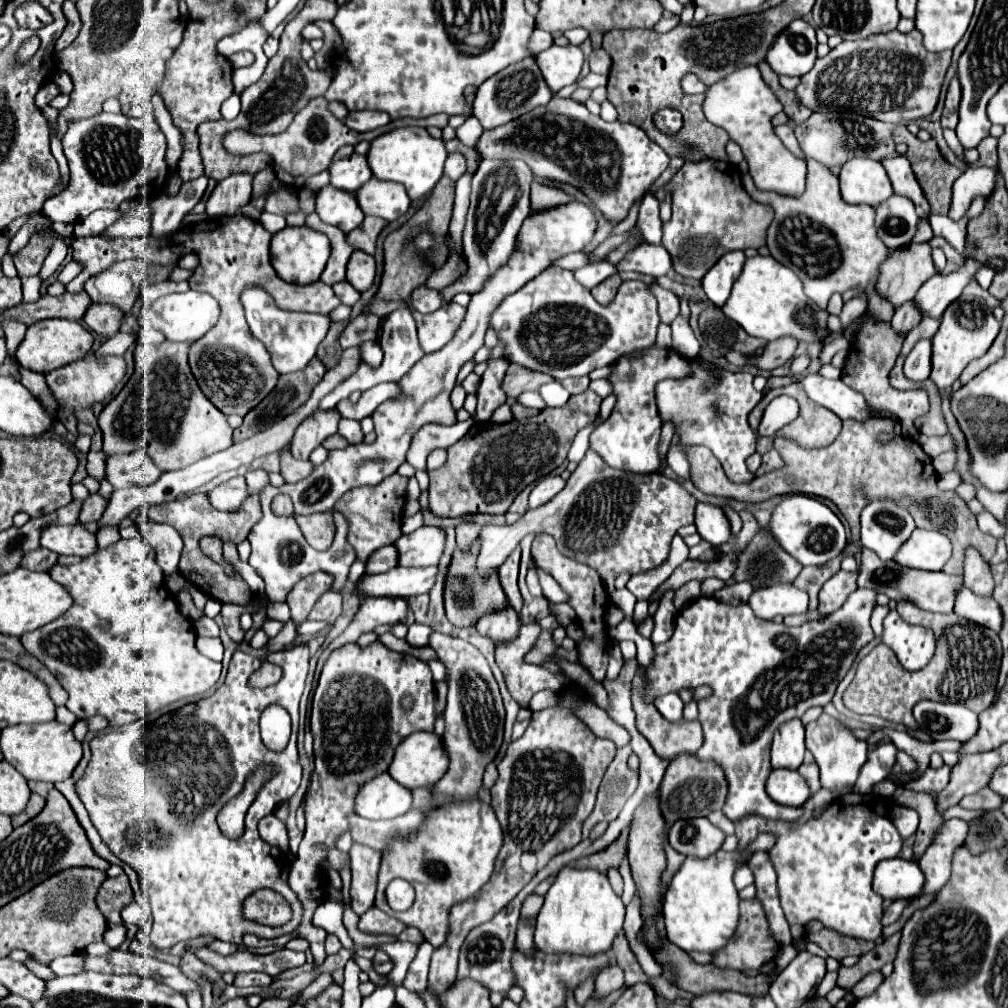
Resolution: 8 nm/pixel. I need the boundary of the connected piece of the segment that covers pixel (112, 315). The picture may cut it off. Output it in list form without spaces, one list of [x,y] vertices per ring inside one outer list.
[[[91,304],[83,320],[95,334],[101,334],[103,338],[113,338],[119,332],[123,312],[109,304]]]

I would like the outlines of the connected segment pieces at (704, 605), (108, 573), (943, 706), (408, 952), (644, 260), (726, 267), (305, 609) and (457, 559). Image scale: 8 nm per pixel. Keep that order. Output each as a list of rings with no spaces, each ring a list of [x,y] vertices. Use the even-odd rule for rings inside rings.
[[[855,590],[837,612],[795,628],[775,622],[763,622],[753,614],[749,604],[733,606],[715,598],[701,596],[679,612],[675,620],[675,632],[669,642],[653,644],[653,664],[647,666],[643,672],[647,702],[653,702],[657,696],[669,692],[679,692],[681,688],[695,688],[701,684],[707,684],[713,690],[709,698],[699,700],[699,722],[703,726],[705,742],[697,750],[697,756],[701,760],[715,760],[725,770],[725,776],[729,780],[729,794],[723,812],[727,818],[739,820],[745,814],[759,814],[765,818],[781,820],[801,818],[801,808],[779,806],[765,792],[765,780],[771,772],[771,738],[779,724],[791,718],[801,718],[803,712],[811,706],[825,706],[827,702],[831,702],[837,684],[849,672],[857,652],[875,638],[869,626],[869,618],[873,614],[873,608],[877,606],[875,596],[877,592],[871,590]]]
[[[141,538],[119,540],[79,564],[57,564],[49,570],[49,576],[63,584],[75,600],[59,620],[53,620],[35,632],[27,632],[19,640],[67,690],[69,700],[65,706],[77,718],[101,714],[109,720],[109,726],[123,726],[142,718],[153,722],[163,714],[192,703],[193,696],[209,690],[219,680],[221,662],[205,658],[195,648],[193,624],[187,618],[185,626],[185,616],[179,614],[177,602],[171,598],[173,594],[165,586],[165,576],[155,564],[155,550]]]
[[[921,700],[913,708],[913,716],[919,730],[929,734],[933,740],[969,740],[977,728],[979,718],[963,704]]]
[[[397,940],[397,942],[391,942],[391,944],[381,944],[381,946],[377,946],[377,950],[385,950],[389,954],[389,958],[393,962],[393,970],[389,972],[389,978],[395,984],[401,984],[411,960],[415,958],[415,954],[419,950],[419,944]]]
[[[643,242],[631,248],[615,268],[617,272],[639,272],[659,278],[671,270],[671,256],[663,246]]]
[[[727,252],[703,278],[703,290],[715,306],[723,306],[731,294],[733,282],[739,278],[745,264],[743,252]]]
[[[315,572],[315,574],[309,574],[309,576],[301,578],[293,586],[293,590],[287,596],[287,604],[291,608],[291,620],[296,627],[307,620],[315,602],[319,600],[319,596],[323,592],[327,592],[331,588],[331,584],[333,582],[331,582],[329,572]]]
[[[479,538],[475,540],[475,544],[471,544],[469,552],[463,552],[459,546],[455,548],[453,556],[451,556],[451,564],[445,576],[445,588],[443,588],[443,602],[445,602],[445,612],[447,618],[453,626],[457,628],[469,628],[475,626],[479,616],[483,616],[485,612],[491,612],[491,608],[507,608],[509,600],[499,584],[499,574],[497,570],[491,572],[489,576],[483,576],[477,572],[475,562],[479,556]]]

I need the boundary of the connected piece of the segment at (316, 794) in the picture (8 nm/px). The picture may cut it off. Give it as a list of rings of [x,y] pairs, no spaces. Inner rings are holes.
[[[375,640],[367,646],[359,646],[357,642],[353,644],[343,644],[341,648],[333,650],[323,666],[323,672],[319,676],[319,684],[313,696],[313,708],[311,708],[311,734],[313,734],[313,748],[315,748],[315,770],[311,778],[311,788],[305,796],[303,810],[305,810],[305,834],[299,844],[297,860],[291,866],[289,874],[289,888],[297,894],[297,898],[303,904],[303,920],[299,928],[295,930],[295,936],[301,936],[309,940],[311,952],[315,956],[315,966],[319,966],[325,960],[325,936],[327,932],[323,928],[313,926],[311,918],[315,908],[325,900],[325,868],[323,862],[327,858],[325,850],[319,848],[319,844],[335,846],[335,838],[343,832],[349,830],[347,824],[347,814],[353,812],[353,798],[361,784],[367,780],[375,778],[377,774],[383,774],[389,768],[391,756],[395,754],[397,744],[407,738],[411,732],[417,730],[427,730],[431,732],[435,724],[435,684],[429,666],[423,660],[417,660],[411,654],[401,654],[395,650],[389,650],[381,640]],[[403,696],[413,696],[415,706],[413,710],[403,710],[401,708],[401,698]]]

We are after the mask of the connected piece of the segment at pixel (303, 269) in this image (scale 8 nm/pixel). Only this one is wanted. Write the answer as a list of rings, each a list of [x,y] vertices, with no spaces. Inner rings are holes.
[[[285,226],[277,234],[273,234],[271,264],[283,280],[295,282],[295,284],[311,284],[311,282],[319,280],[319,276],[321,276],[321,272],[329,260],[329,250],[331,250],[329,238],[325,234],[311,230],[307,226],[299,226],[299,228]]]

